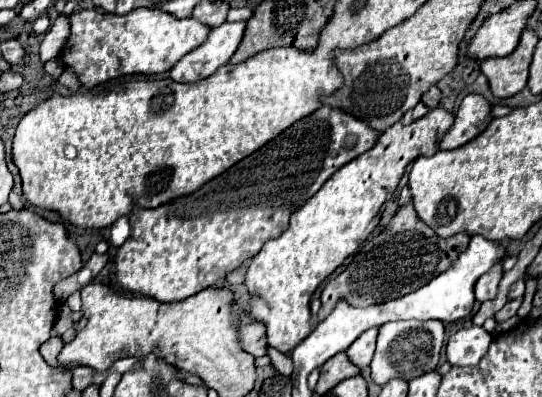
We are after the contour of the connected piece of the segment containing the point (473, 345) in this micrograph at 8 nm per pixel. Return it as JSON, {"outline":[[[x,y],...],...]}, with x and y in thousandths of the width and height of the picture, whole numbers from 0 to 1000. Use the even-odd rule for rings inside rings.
{"outline":[[[869,821],[839,836],[825,861],[825,907],[832,922],[880,922],[899,892],[906,841]]]}

